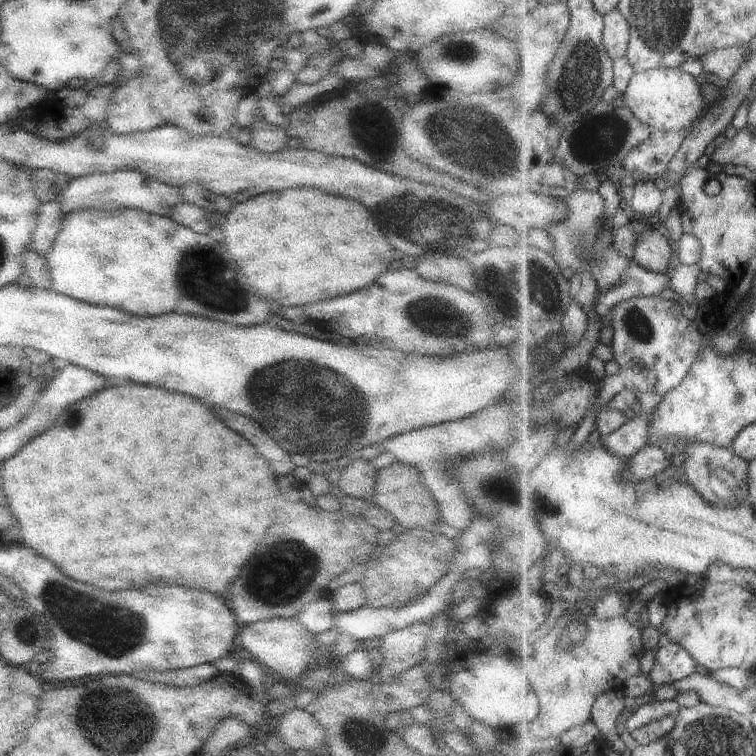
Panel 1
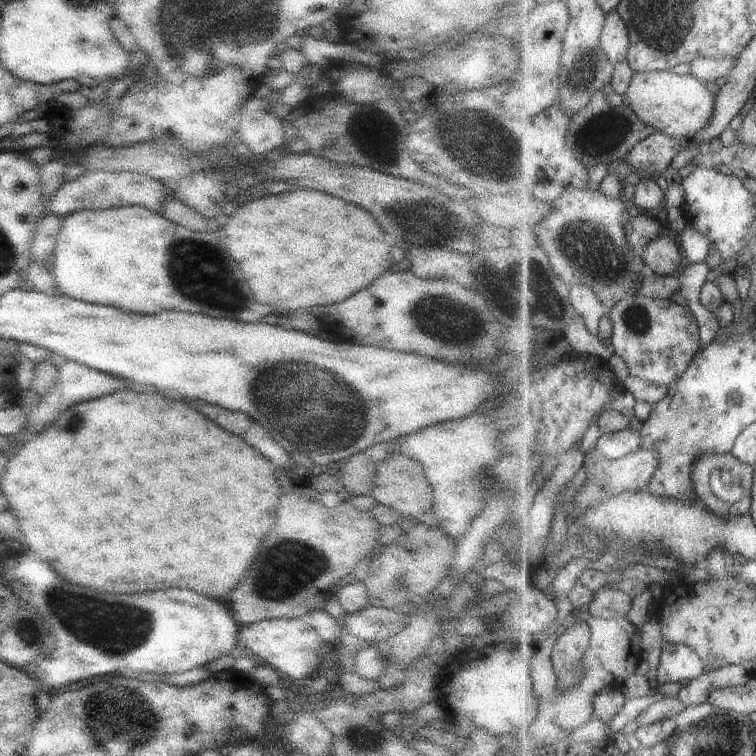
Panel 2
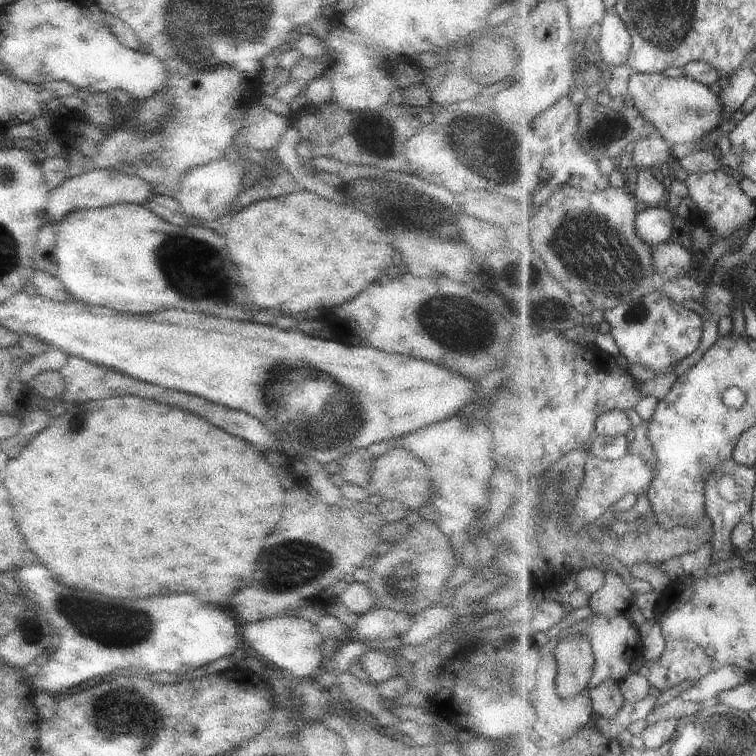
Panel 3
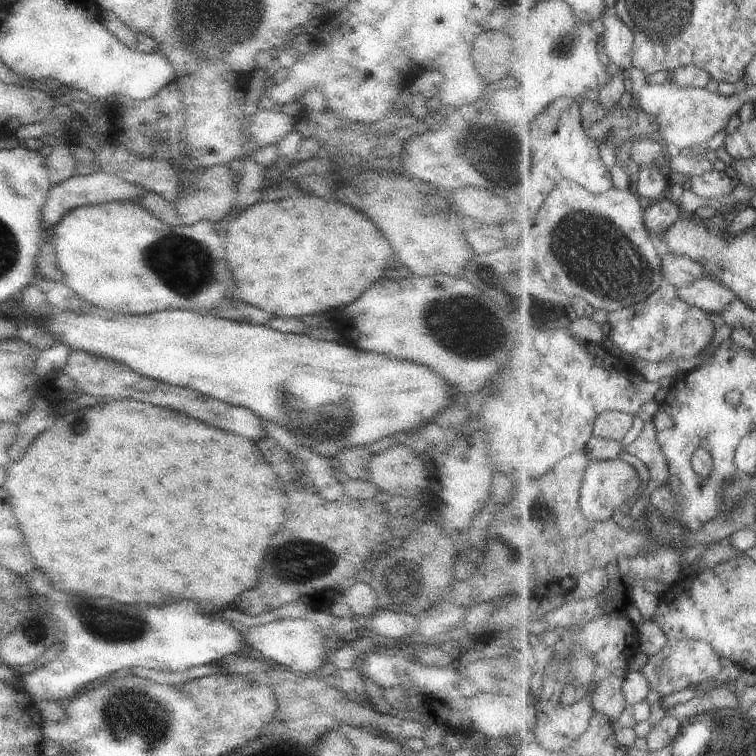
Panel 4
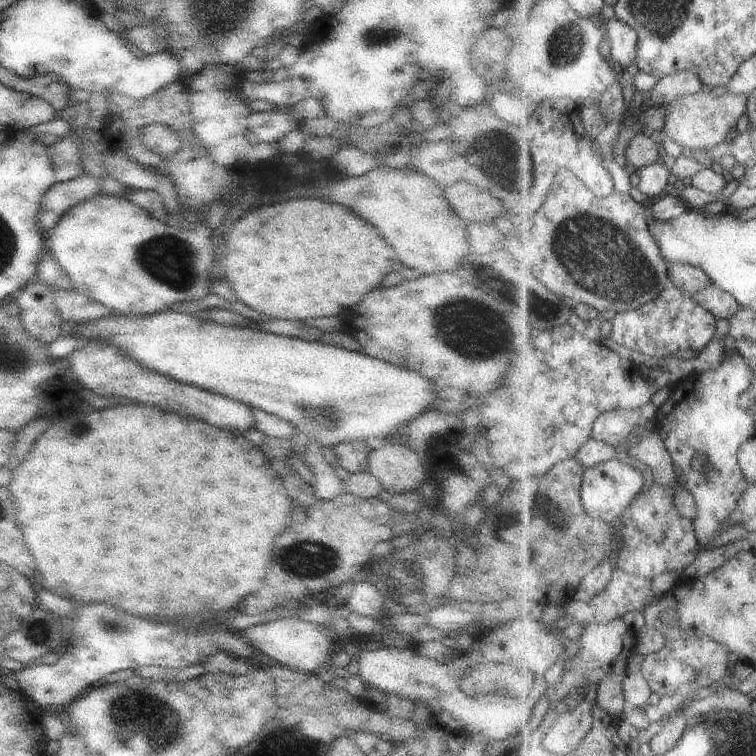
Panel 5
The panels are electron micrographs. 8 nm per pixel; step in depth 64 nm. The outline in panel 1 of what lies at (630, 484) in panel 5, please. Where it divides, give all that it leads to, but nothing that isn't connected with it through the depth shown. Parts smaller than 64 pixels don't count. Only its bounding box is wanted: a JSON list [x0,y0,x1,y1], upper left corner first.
[621,444,673,480]

